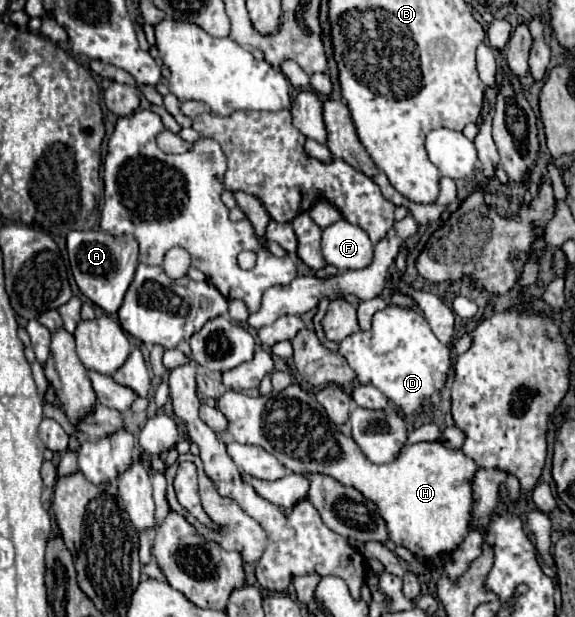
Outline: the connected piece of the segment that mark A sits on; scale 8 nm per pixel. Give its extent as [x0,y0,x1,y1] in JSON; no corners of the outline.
[68,230,138,316]

